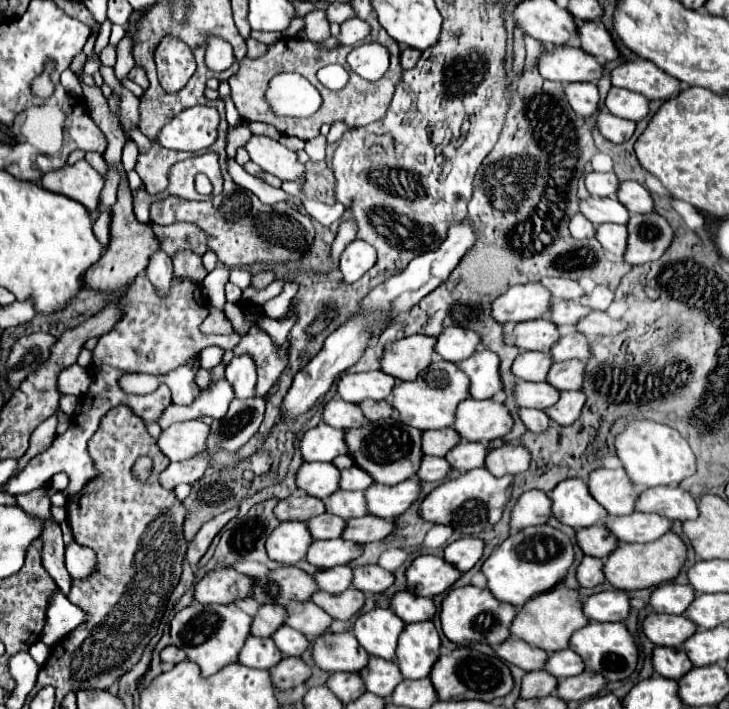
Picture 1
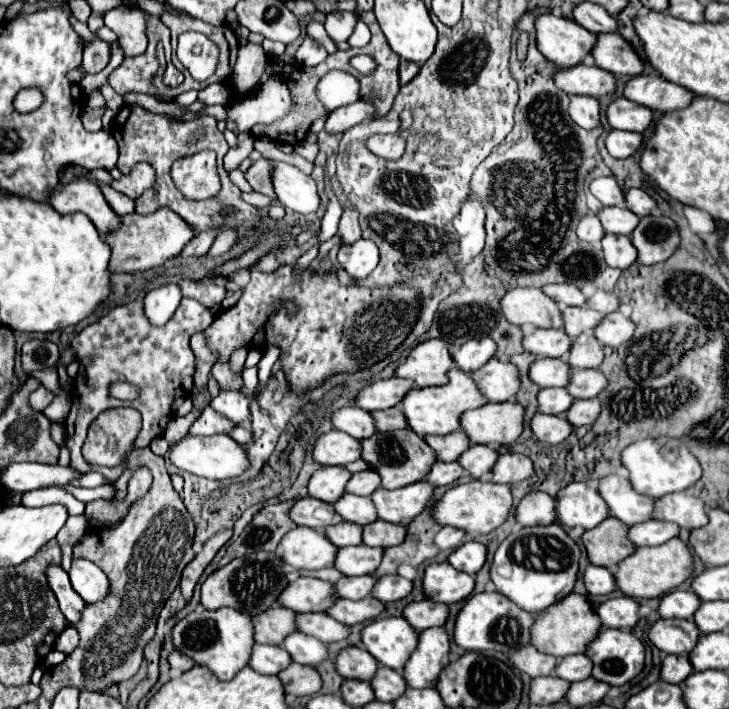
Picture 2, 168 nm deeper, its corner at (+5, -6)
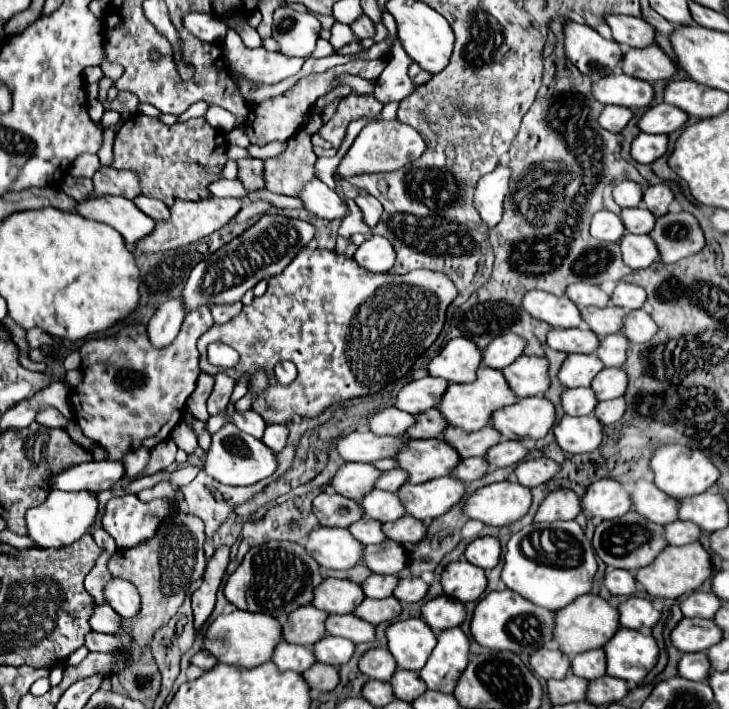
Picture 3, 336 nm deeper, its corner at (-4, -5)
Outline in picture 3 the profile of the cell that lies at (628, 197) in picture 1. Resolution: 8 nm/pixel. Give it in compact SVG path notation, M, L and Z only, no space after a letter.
M659 183L659 185L649 185L643 193L643 205L655 215L655 217L661 217L667 213L667 207L671 205L673 201L673 193L667 185Z

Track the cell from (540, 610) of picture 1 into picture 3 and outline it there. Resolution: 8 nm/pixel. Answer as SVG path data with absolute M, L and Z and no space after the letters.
M581 595L577 597L573 603L569 603L567 607L563 607L563 611L555 613L555 627L553 627L553 639L559 645L559 651L563 651L565 655L577 655L583 651L591 651L591 649L601 649L619 629L617 623L617 609L613 609L605 599L601 599L599 595Z

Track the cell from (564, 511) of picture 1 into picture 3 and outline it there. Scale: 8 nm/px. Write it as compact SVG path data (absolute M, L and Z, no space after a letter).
M601 479L587 487L581 497L581 509L591 517L615 519L631 509L629 493L613 479Z

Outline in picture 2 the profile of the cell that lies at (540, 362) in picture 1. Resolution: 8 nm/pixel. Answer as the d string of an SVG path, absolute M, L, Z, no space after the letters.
M538 358L530 368L530 378L540 388L568 386L570 372L570 364L566 364L562 358Z

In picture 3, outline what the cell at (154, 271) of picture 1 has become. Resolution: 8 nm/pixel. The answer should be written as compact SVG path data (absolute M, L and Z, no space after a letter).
M181 297L169 299L167 303L161 303L147 325L149 341L155 347L169 345L177 337L177 331L183 323L185 315L187 315L187 309L185 309L185 303Z

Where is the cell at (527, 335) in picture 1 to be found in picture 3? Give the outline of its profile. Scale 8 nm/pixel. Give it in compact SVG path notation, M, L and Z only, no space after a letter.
M585 327L577 329L551 329L547 333L547 345L563 353L593 353L597 349L597 335Z

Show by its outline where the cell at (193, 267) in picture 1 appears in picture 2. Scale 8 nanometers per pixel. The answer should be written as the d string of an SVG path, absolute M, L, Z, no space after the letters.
M184 280L184 282L178 282L178 286L182 288L182 294L186 298L192 298L192 300L204 304L206 308L218 306L226 296L226 288L218 286L218 284L202 284L202 282L194 282L194 280Z

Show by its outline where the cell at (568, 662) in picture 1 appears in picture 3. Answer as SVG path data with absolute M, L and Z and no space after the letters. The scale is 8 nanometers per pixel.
M603 649L597 651L585 651L573 657L571 661L571 673L577 677L583 677L587 681L603 677L605 675L605 653Z

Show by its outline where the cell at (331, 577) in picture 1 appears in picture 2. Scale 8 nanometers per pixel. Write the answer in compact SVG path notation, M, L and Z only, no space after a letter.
M356 576L356 578L342 578L340 582L334 584L336 594L340 598L350 598L350 600L362 600L372 594L372 588L378 578L374 576Z

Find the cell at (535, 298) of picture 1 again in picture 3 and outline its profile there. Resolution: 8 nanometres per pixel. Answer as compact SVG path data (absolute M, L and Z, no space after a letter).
M533 289L523 295L521 305L531 317L545 321L551 327L581 327L583 325L577 305L565 295L557 297L547 291Z

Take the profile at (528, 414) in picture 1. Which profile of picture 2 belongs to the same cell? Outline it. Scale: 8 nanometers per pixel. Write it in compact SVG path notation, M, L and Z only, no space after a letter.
M542 412L534 414L530 426L532 426L536 440L552 444L552 446L562 444L574 432L574 426L568 424L568 420L564 416L550 416L550 414L542 414Z

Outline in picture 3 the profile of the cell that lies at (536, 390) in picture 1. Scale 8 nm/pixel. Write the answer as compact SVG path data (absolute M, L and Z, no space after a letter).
M565 389L561 405L567 415L589 415L595 409L597 399L591 389Z

